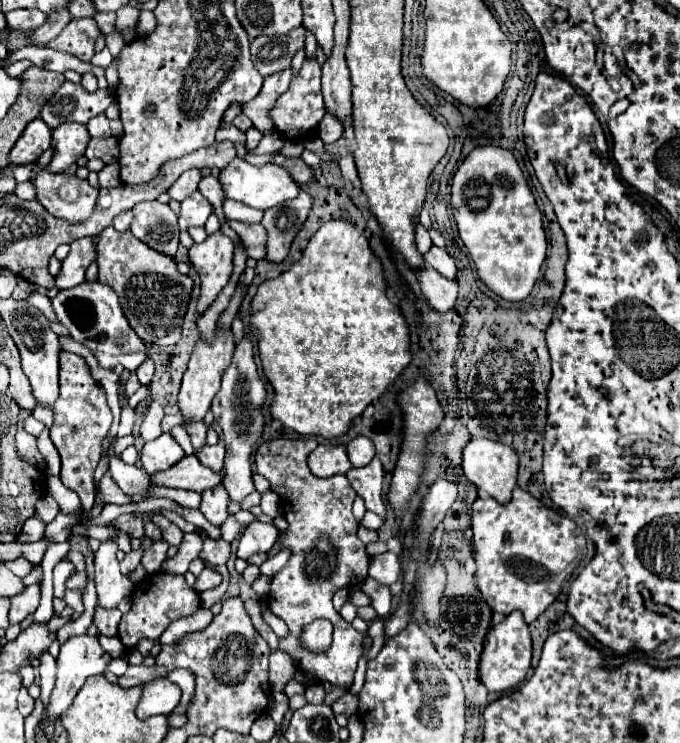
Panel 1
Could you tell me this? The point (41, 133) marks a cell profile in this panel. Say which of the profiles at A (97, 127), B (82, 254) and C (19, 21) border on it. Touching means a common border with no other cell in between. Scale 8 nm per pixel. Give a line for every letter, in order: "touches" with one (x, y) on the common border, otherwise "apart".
A: apart
B: apart
C: apart

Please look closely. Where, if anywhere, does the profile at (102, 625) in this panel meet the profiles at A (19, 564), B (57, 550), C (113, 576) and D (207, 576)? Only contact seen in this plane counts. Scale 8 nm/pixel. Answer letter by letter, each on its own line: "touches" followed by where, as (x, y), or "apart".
A: apart
B: apart
C: touches (107, 609)
D: apart

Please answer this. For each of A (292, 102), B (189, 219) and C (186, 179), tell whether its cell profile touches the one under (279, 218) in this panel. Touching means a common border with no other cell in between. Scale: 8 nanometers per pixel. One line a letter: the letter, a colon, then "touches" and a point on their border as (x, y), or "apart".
A: apart
B: apart
C: apart

